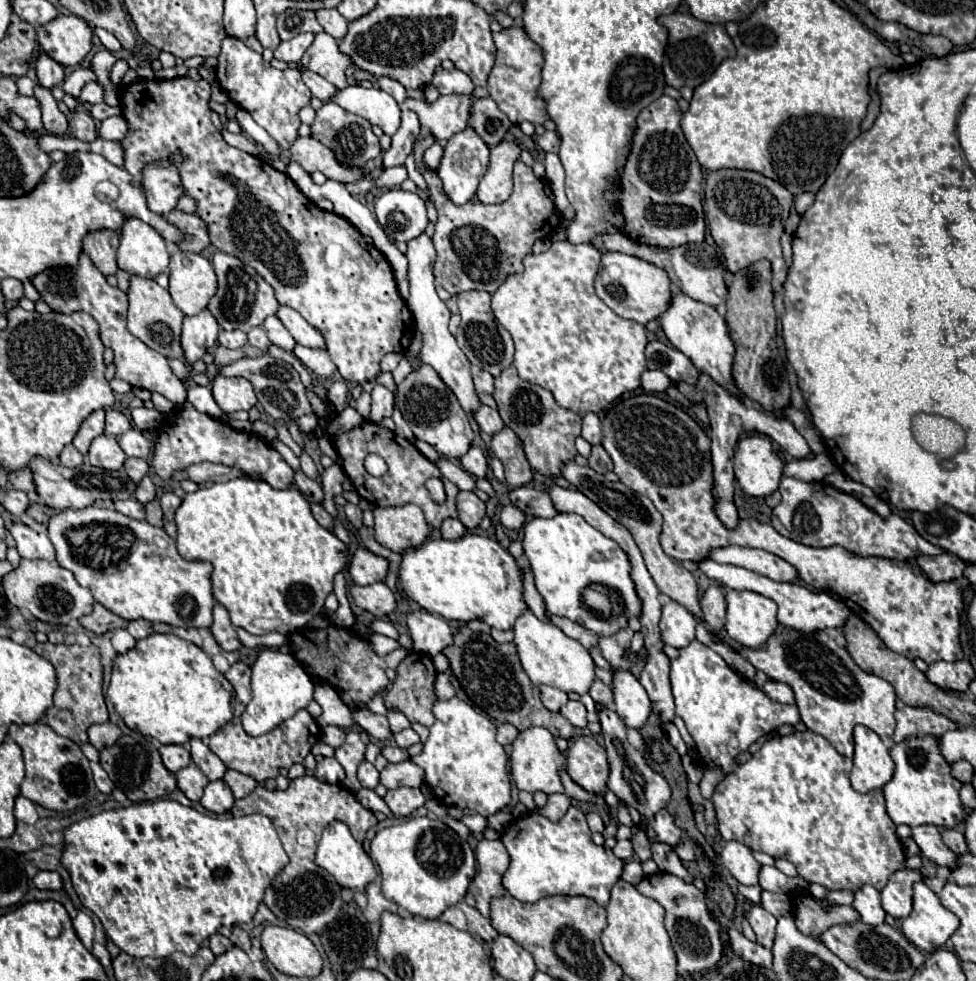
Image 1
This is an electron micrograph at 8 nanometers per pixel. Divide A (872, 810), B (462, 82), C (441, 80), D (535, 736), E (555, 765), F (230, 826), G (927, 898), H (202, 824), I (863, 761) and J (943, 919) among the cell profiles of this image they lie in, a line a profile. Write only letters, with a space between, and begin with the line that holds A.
A
B C
D E
F H
G J
I

